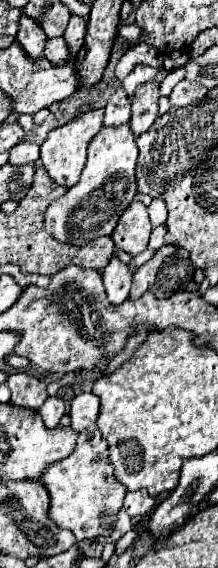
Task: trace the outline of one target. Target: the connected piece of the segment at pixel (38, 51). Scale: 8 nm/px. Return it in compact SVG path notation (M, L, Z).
M20 16L20 28L18 28L18 36L16 40L22 44L22 48L26 50L28 56L38 58L44 52L44 44L46 44L46 34L42 32L42 28L30 18L30 16Z

